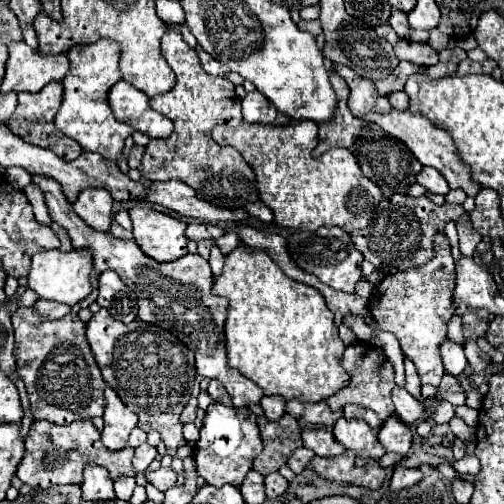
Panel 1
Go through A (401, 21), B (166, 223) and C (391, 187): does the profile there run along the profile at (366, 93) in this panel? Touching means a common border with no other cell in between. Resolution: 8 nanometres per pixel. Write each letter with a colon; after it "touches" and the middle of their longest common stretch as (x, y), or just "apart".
A: apart
B: apart
C: touches (348, 92)

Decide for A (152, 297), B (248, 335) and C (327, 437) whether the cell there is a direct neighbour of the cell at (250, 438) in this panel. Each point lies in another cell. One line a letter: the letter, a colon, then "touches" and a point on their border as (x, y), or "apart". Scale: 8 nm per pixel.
A: touches (240, 407)
B: apart
C: apart

